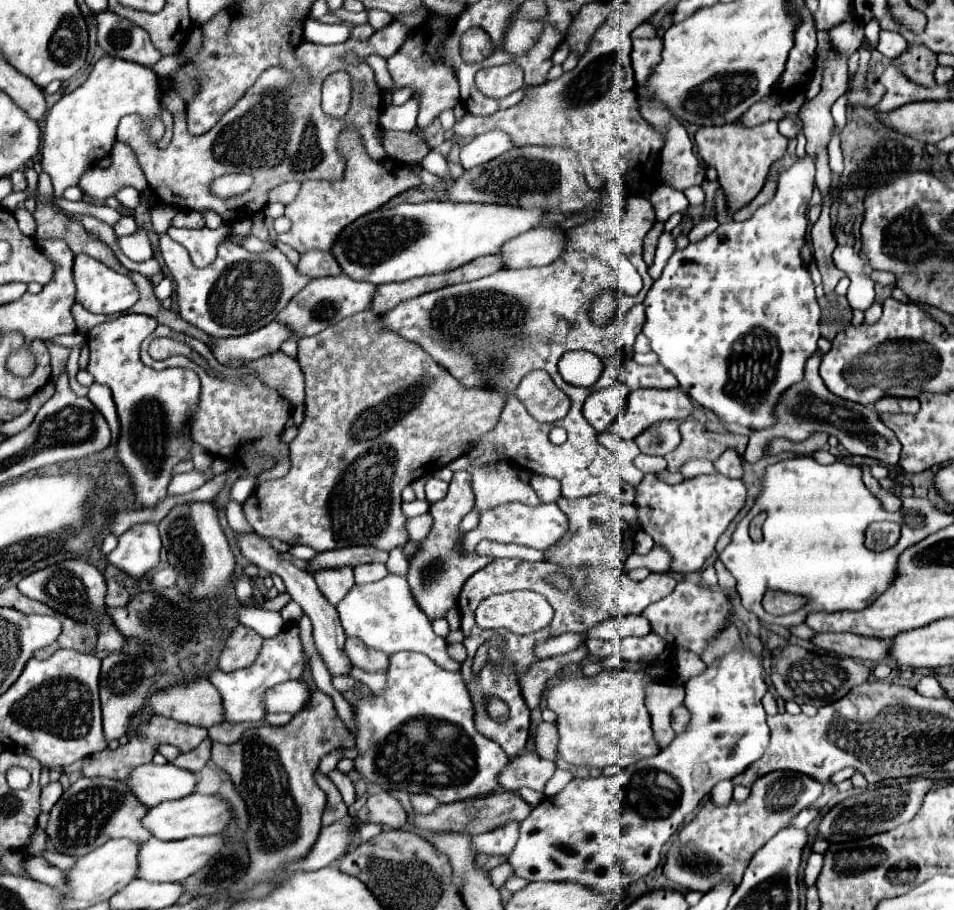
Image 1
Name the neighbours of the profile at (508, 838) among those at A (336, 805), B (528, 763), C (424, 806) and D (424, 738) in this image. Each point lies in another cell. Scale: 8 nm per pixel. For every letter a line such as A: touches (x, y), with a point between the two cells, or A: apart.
A: apart
B: apart
C: apart
D: apart

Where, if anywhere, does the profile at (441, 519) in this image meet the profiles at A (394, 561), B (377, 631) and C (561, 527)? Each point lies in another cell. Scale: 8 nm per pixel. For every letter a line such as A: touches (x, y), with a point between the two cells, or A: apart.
A: touches (407, 568)
B: touches (416, 601)
C: touches (461, 548)

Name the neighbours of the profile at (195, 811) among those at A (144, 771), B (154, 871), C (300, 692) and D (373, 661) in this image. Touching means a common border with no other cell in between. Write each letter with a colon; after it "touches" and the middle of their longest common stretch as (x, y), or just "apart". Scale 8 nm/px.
A: touches (172, 799)
B: touches (185, 838)
C: apart
D: apart

